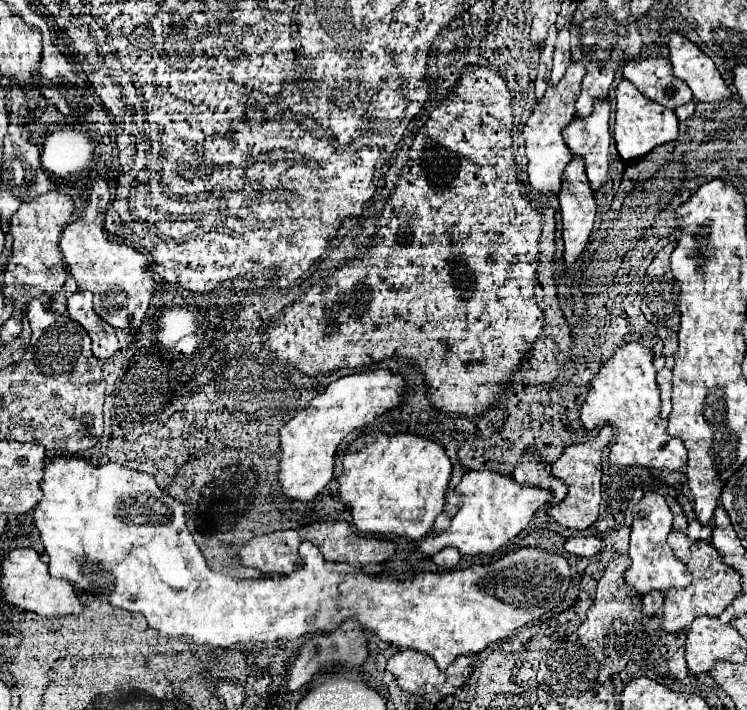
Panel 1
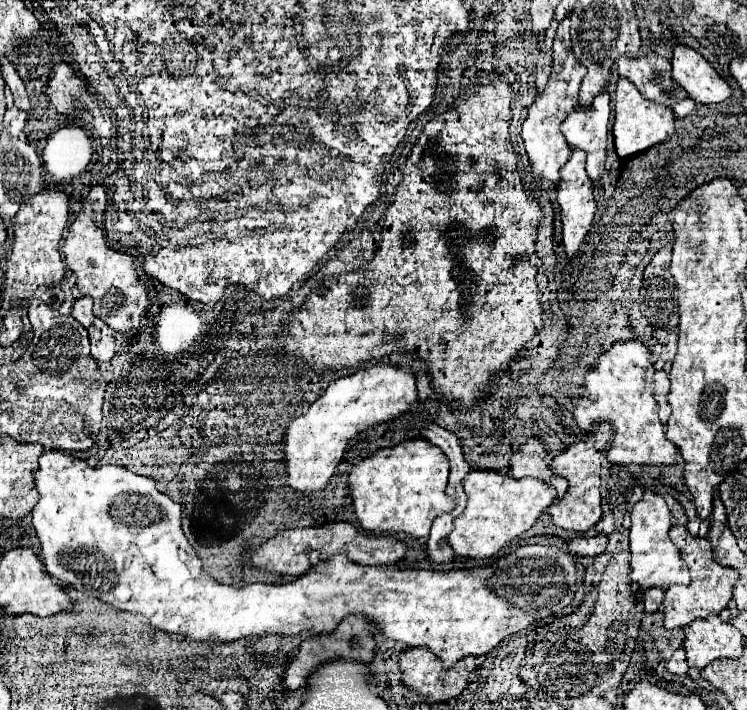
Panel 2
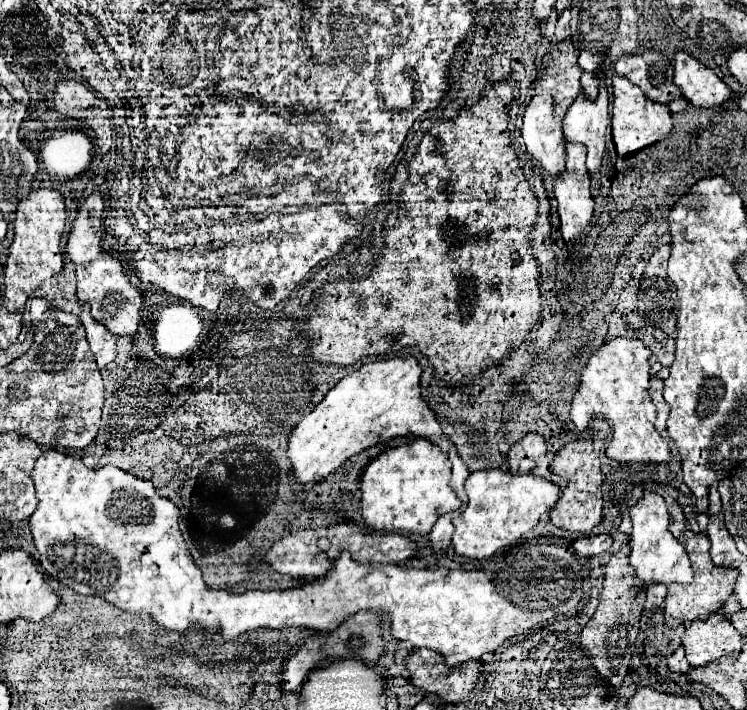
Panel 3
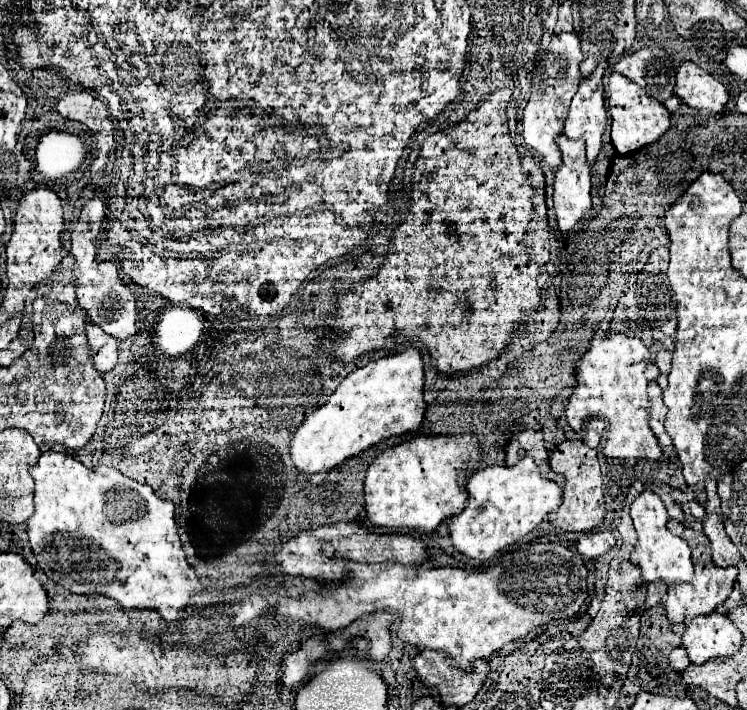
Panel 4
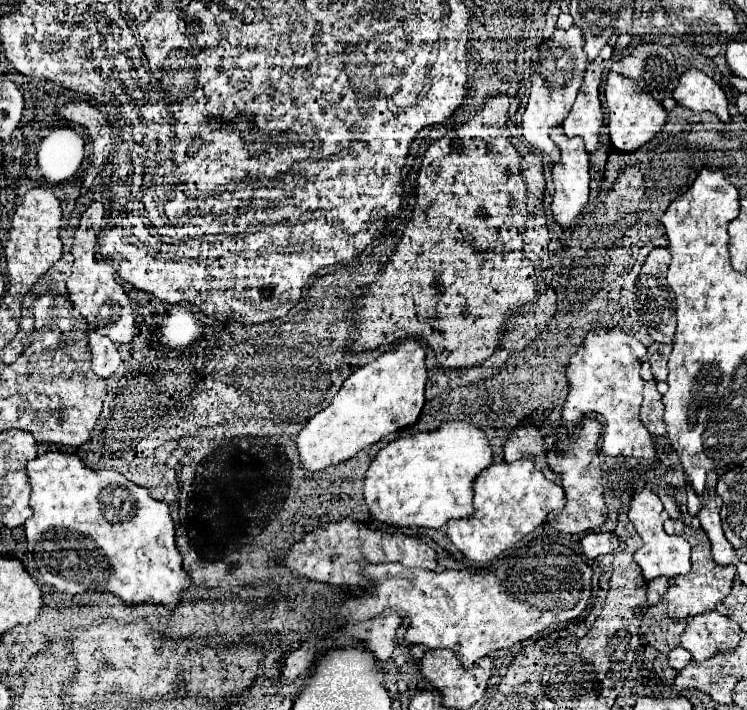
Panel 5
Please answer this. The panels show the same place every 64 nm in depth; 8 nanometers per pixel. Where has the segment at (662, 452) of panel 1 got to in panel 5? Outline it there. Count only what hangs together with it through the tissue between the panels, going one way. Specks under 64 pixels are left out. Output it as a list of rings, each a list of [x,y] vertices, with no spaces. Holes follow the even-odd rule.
[[[594,328],[568,360],[566,380],[570,390],[560,410],[562,422],[568,428],[568,422],[576,426],[583,416],[600,420],[604,426],[602,452],[606,456],[656,456],[652,436],[638,418],[644,388],[644,380],[640,378],[640,356],[644,354],[646,346],[640,340],[624,334],[620,328]]]

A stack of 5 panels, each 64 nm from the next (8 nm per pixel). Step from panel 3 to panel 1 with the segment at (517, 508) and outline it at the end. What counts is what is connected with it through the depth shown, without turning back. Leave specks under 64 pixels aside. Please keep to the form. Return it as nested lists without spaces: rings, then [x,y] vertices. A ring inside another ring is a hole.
[[[470,470],[464,474],[462,482],[458,484],[458,494],[464,498],[464,506],[458,510],[458,514],[452,518],[452,526],[438,534],[438,536],[428,536],[426,540],[418,542],[418,552],[412,554],[412,564],[416,564],[416,558],[422,556],[432,556],[444,546],[456,548],[460,554],[494,554],[500,550],[508,540],[518,536],[528,524],[532,522],[534,514],[538,512],[540,506],[548,504],[552,500],[552,492],[544,488],[536,488],[530,484],[520,484],[508,476],[496,474],[496,472],[476,472]]]

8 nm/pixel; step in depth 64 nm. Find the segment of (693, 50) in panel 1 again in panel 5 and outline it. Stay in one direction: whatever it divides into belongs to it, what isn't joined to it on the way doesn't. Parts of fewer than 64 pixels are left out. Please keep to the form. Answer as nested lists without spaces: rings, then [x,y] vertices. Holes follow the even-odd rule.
[[[690,68],[682,74],[678,88],[674,90],[672,98],[690,110],[696,112],[714,112],[720,122],[728,124],[730,114],[728,114],[728,98],[724,90],[704,72]]]

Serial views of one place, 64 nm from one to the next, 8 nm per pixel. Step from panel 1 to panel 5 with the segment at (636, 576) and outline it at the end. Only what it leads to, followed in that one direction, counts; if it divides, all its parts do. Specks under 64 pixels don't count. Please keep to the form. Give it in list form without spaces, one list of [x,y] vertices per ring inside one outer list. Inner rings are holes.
[[[642,488],[638,494],[634,494],[632,502],[630,502],[630,510],[628,510],[628,518],[632,520],[632,524],[636,526],[636,532],[642,536],[644,544],[642,548],[634,554],[634,560],[640,564],[642,574],[646,580],[654,580],[658,576],[666,576],[666,578],[674,578],[674,576],[682,576],[690,572],[690,544],[684,538],[676,538],[676,536],[668,536],[664,532],[664,508],[660,498],[648,490]]]

